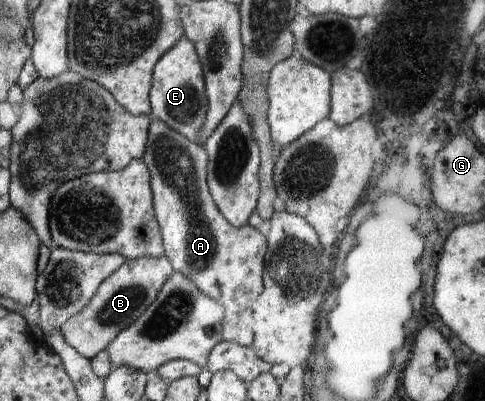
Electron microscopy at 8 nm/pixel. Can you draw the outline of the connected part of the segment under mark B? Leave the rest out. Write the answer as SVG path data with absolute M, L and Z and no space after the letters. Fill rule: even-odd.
M165 256L125 259L118 270L102 281L90 302L77 315L62 324L60 332L65 341L84 358L91 359L96 356L107 348L122 329L144 314L172 271L173 266Z

